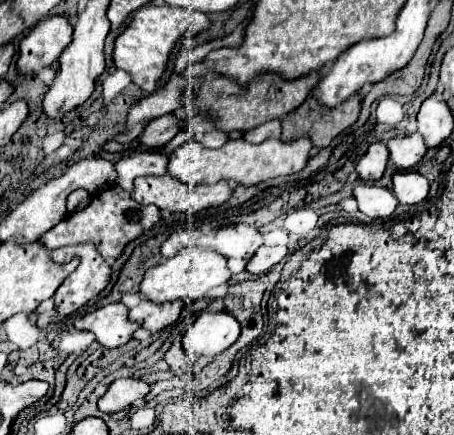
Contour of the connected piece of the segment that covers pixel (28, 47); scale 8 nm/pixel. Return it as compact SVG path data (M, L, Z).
M65 16L41 20L19 44L17 70L21 76L35 76L49 68L69 46L73 26Z

